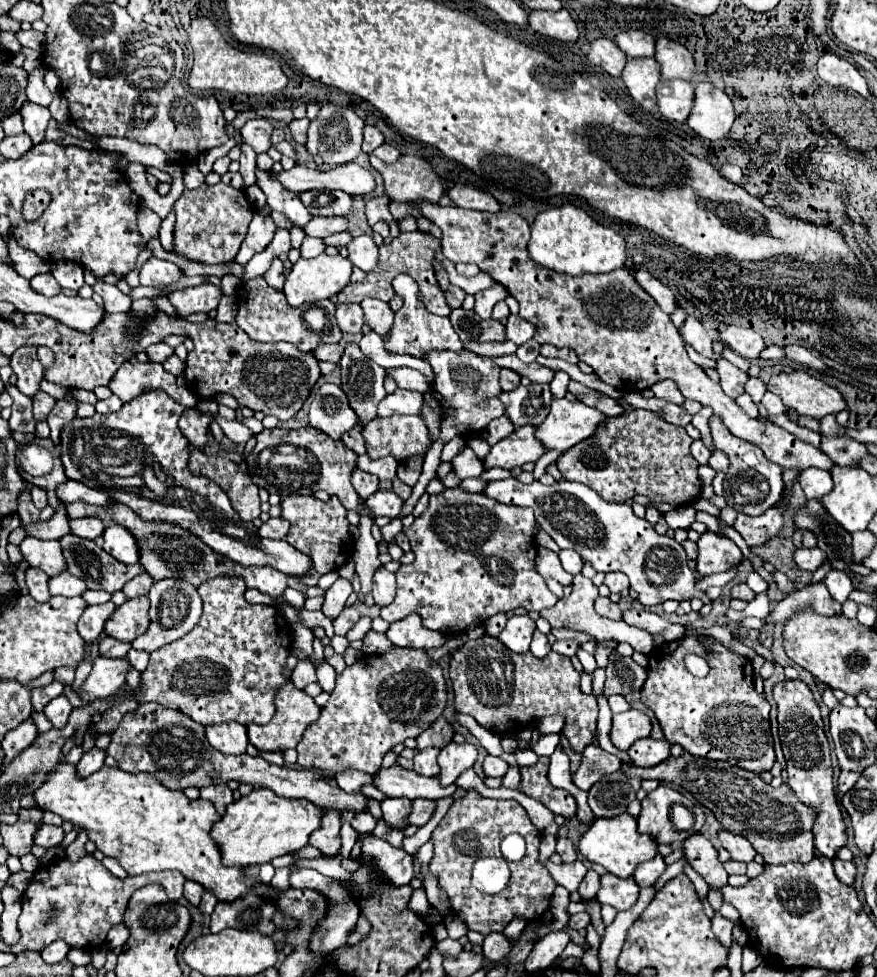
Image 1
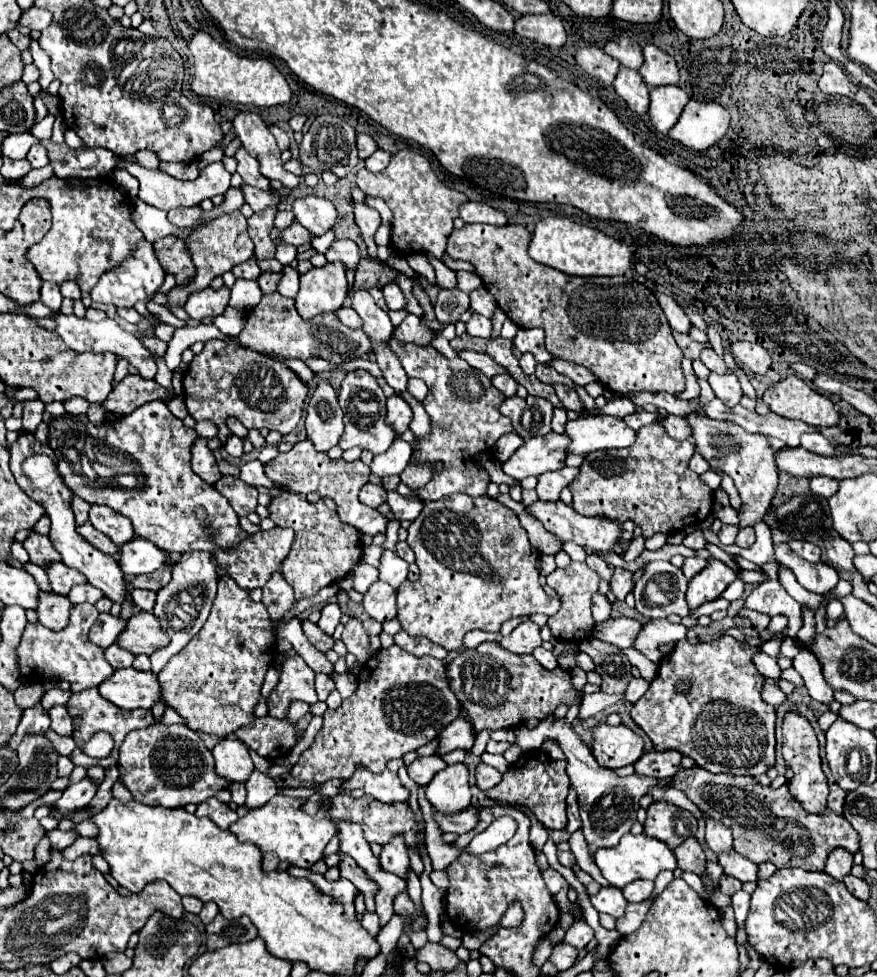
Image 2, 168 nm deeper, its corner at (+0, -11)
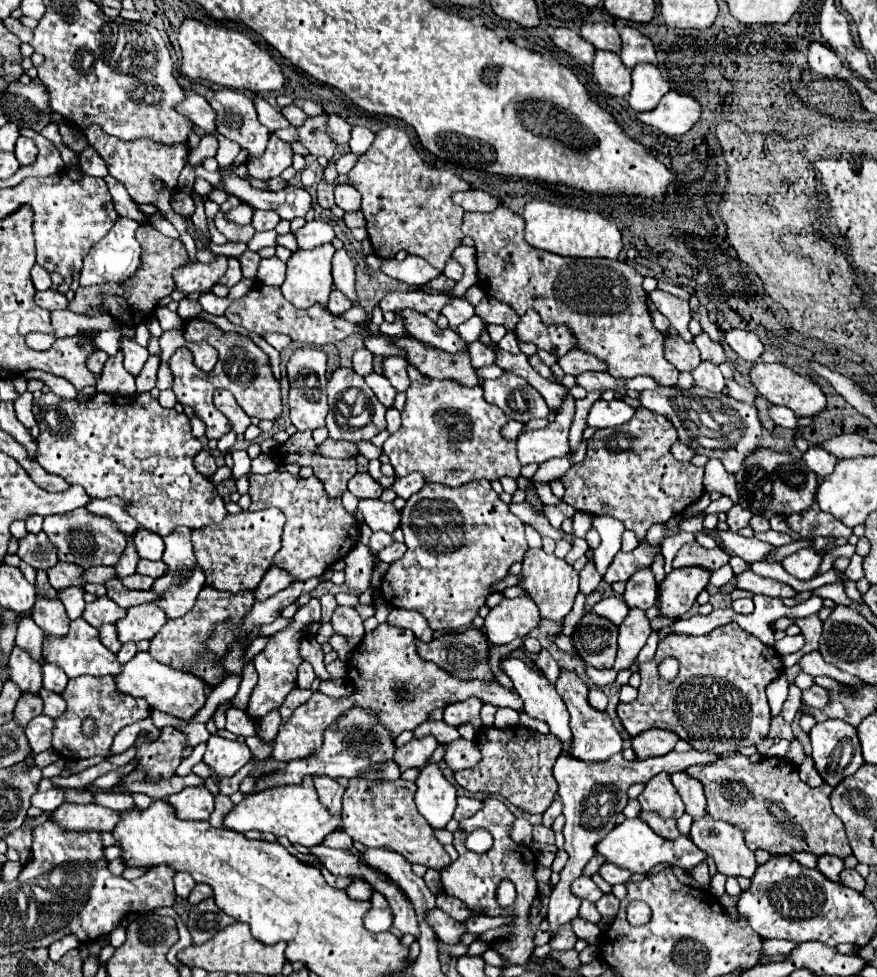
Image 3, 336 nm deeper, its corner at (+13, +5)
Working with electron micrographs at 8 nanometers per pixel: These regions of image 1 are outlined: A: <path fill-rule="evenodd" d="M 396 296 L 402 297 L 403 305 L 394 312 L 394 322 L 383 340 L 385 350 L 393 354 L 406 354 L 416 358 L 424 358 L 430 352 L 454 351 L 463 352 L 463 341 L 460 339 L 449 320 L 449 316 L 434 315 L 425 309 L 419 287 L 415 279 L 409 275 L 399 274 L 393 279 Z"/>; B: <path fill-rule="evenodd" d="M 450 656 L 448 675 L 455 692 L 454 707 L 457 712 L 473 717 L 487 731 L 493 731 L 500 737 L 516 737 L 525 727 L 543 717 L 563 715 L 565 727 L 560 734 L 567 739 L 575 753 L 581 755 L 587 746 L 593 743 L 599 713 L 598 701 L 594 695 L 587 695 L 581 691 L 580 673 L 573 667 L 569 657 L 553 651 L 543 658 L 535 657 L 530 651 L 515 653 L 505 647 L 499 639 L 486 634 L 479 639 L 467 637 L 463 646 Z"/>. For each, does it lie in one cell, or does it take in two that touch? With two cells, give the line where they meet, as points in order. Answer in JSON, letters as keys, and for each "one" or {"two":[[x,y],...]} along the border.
{"A":"one","B":"one"}

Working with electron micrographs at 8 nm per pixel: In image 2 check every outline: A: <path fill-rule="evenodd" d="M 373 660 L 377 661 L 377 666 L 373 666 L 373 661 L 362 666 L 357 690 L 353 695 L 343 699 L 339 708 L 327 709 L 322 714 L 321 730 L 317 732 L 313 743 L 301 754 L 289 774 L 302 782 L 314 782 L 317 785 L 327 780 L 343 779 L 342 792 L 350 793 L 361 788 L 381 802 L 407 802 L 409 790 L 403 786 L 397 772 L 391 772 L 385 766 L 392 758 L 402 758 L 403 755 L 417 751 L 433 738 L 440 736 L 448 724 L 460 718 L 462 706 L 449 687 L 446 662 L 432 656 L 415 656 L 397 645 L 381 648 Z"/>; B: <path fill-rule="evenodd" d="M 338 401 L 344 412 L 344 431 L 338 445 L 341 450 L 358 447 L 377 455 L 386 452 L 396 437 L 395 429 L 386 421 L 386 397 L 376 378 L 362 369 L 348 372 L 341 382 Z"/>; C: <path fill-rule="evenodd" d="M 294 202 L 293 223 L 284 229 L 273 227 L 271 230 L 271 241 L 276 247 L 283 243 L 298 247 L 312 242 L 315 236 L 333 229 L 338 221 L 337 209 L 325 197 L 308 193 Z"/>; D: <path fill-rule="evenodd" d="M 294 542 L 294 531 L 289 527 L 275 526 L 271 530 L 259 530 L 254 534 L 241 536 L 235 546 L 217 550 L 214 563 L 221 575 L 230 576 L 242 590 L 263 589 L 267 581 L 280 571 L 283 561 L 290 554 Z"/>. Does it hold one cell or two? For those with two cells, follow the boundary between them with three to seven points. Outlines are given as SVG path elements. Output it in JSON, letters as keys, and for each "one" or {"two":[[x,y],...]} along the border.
{"A":{"two":[[385,768],[383,771],[375,773],[360,762],[354,768],[352,774],[343,781]]},"B":"one","C":{"two":[[294,221],[298,221],[313,237]]},"D":"one"}

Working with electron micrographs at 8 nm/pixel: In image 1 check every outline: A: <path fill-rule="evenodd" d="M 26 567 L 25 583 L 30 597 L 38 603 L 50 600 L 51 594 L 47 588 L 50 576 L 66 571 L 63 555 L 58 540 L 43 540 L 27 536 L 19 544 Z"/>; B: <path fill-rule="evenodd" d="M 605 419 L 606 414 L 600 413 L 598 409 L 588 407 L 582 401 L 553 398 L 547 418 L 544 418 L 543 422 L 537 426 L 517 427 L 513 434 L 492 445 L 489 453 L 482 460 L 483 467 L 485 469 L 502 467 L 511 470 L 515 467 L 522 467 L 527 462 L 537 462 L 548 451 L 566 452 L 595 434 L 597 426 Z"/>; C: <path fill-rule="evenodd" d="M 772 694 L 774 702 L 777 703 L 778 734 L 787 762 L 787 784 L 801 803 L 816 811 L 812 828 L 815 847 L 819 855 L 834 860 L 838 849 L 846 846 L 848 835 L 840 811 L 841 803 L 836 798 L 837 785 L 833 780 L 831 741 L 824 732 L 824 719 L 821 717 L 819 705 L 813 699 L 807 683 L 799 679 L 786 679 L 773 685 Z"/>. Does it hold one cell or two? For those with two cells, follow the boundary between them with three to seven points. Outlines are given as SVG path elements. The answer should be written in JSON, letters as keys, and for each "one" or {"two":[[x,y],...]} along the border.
{"A":{"two":[[26,567],[38,567],[50,575]]},"B":{"two":[[534,426],[534,437],[546,451]]},"C":"one"}

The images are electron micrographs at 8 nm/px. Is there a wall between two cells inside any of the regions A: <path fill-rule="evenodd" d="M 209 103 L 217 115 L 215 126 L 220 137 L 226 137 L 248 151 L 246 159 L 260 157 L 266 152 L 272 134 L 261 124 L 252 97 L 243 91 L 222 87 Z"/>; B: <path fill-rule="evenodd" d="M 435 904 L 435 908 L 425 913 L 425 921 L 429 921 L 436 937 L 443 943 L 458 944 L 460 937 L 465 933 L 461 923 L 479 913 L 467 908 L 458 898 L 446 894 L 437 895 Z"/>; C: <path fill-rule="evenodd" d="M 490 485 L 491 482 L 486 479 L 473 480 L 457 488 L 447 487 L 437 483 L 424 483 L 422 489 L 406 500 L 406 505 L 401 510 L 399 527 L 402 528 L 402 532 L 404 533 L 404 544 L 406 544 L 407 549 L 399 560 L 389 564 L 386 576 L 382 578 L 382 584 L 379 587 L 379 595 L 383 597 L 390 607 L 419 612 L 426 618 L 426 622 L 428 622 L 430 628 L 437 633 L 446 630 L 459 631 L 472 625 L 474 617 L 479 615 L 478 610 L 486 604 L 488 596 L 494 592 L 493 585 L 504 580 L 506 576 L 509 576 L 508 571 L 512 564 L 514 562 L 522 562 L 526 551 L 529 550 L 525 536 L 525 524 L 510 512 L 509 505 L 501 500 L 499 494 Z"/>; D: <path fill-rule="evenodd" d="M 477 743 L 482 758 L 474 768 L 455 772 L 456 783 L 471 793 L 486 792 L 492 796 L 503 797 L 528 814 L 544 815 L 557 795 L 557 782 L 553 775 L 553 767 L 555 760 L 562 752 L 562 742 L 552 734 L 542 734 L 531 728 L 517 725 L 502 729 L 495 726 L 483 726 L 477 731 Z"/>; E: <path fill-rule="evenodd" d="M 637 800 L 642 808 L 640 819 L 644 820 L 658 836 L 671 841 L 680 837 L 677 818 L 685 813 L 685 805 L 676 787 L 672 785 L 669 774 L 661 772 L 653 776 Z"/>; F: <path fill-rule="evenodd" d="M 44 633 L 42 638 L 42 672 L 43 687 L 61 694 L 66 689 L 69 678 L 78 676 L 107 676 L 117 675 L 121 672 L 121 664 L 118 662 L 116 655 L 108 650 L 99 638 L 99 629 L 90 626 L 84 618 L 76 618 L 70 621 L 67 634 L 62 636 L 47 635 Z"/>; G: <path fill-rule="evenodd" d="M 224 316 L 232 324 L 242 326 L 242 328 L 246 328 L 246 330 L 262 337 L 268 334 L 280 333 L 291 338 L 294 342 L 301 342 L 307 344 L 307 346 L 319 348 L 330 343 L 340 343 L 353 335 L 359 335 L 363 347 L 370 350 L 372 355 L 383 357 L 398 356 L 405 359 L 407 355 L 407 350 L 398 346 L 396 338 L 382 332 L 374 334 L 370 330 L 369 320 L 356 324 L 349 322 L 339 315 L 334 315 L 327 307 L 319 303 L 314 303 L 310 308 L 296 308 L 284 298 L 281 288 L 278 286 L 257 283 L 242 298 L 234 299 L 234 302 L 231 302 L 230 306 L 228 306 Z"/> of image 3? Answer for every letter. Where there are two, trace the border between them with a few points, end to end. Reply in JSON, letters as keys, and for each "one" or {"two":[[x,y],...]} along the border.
{"A":"one","B":{"two":[[436,907],[445,911],[460,923]]},"C":"one","D":"one","E":{"two":[[642,811],[654,811],[664,818],[676,819]]},"F":{"two":[[43,662],[55,663],[68,678]]},"G":"one"}

